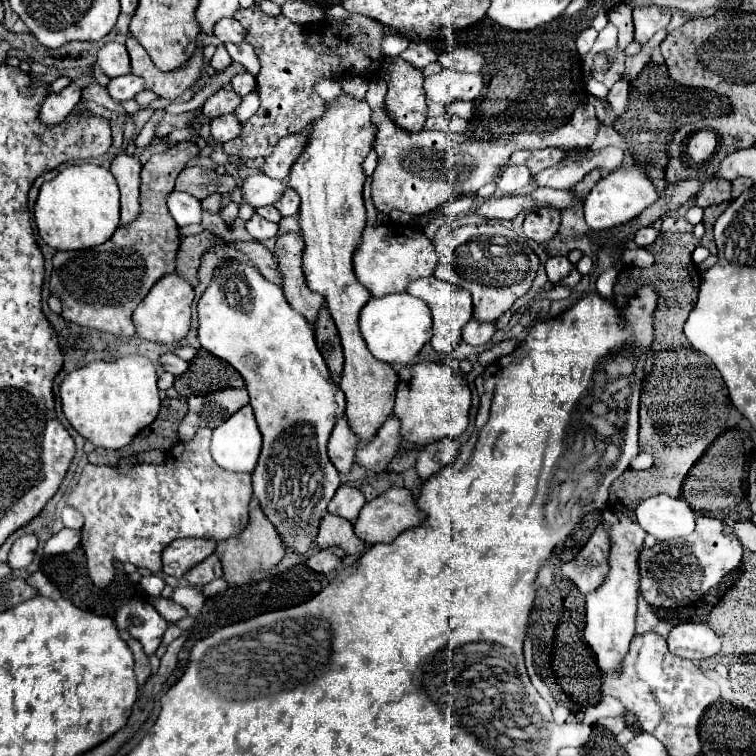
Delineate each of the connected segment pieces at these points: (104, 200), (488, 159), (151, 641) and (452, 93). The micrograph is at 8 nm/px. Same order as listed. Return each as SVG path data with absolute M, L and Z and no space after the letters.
M67 165L55 179L43 183L33 211L41 239L53 249L71 251L97 247L111 239L119 227L119 188L115 177L101 165Z
M375 77L369 81L369 91L365 99L373 109L373 123L377 125L377 137L373 149L379 155L377 169L373 173L373 183L371 183L371 197L377 211L381 213L391 213L393 209L407 211L411 215L429 213L437 207L443 207L447 201L459 195L471 195L479 187L491 183L497 177L499 169L507 165L513 151L545 149L545 147L591 149L595 135L601 127L601 121L597 119L593 107L593 97L589 95L575 105L569 121L555 131L511 133L511 135L501 135L497 139L459 143L455 135L447 135L443 131L421 129L417 133L411 133L397 127L395 121L389 119L389 113L385 109L385 93L387 93L387 85L383 79Z
M147 601L125 603L115 615L115 625L137 639L147 657L157 651L167 629L167 621Z
M443 69L437 75L425 79L425 93L437 103L473 101L483 89L481 73L461 73L457 69Z

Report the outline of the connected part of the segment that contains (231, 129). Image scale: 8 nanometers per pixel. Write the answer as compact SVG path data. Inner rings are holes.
M231 113L231 115L219 115L211 119L211 137L215 143L225 143L235 139L241 133L241 121Z

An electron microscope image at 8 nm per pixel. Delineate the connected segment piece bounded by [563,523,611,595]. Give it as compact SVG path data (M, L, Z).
M601 523L597 525L591 539L583 545L583 549L575 555L575 559L563 565L563 575L571 579L583 595L595 591L607 579L609 549L611 539L605 531L605 523Z

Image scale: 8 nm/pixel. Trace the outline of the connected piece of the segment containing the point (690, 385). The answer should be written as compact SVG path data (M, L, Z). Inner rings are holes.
M659 233L647 251L655 257L653 267L637 269L625 265L613 285L613 297L617 305L625 305L639 285L653 285L657 291L657 309L653 313L653 343L645 353L643 389L639 403L639 449L653 455L655 463L647 471L637 471L633 483L637 485L611 485L609 509L623 511L633 517L639 501L665 493L669 497L681 495L681 483L695 461L705 449L727 429L733 429L741 421L741 413L729 399L727 387L715 369L715 365L687 341L683 323L697 301L699 269L691 261L691 253L701 241L693 233Z

